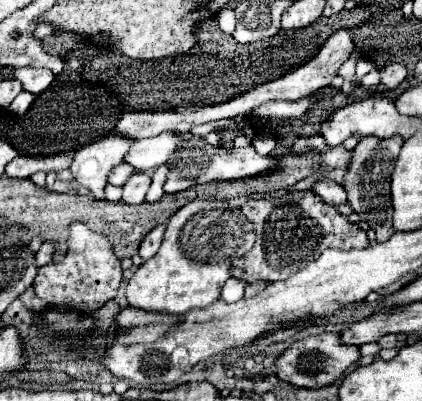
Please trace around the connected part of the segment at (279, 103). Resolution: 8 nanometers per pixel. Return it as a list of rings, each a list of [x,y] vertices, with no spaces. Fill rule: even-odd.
[[[312,92],[308,96],[302,96],[300,100],[288,102],[288,100],[270,100],[268,104],[260,104],[260,108],[254,108],[246,114],[246,118],[302,118],[308,108],[316,102],[318,92]]]

